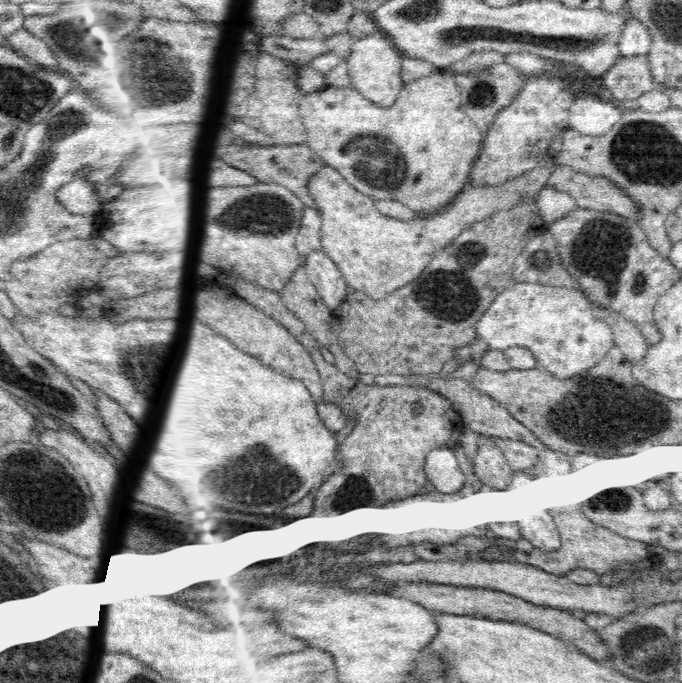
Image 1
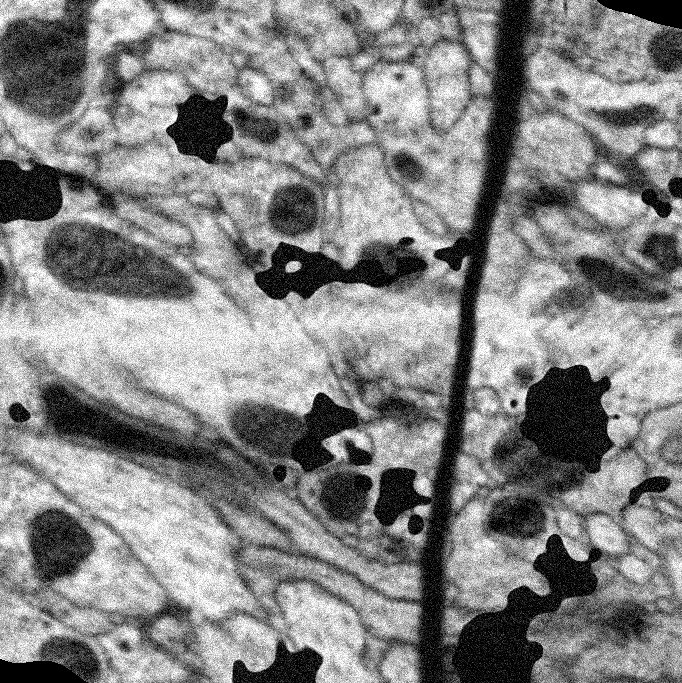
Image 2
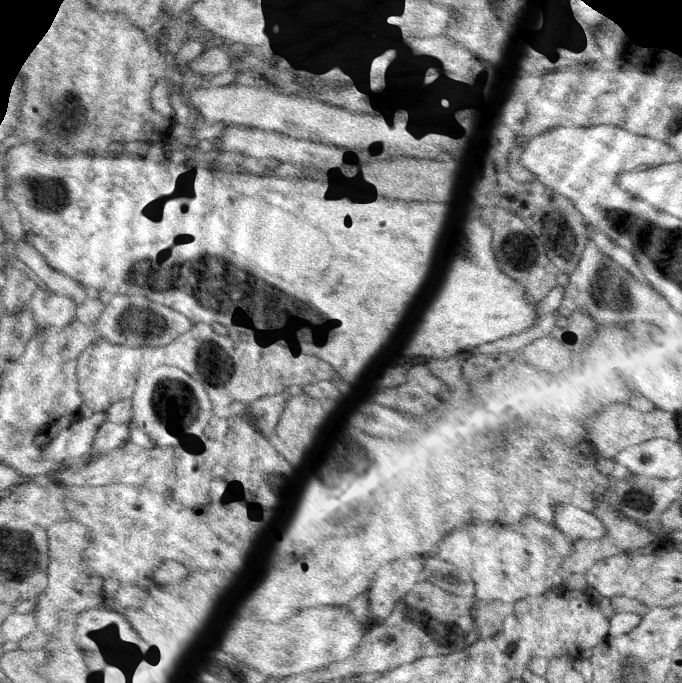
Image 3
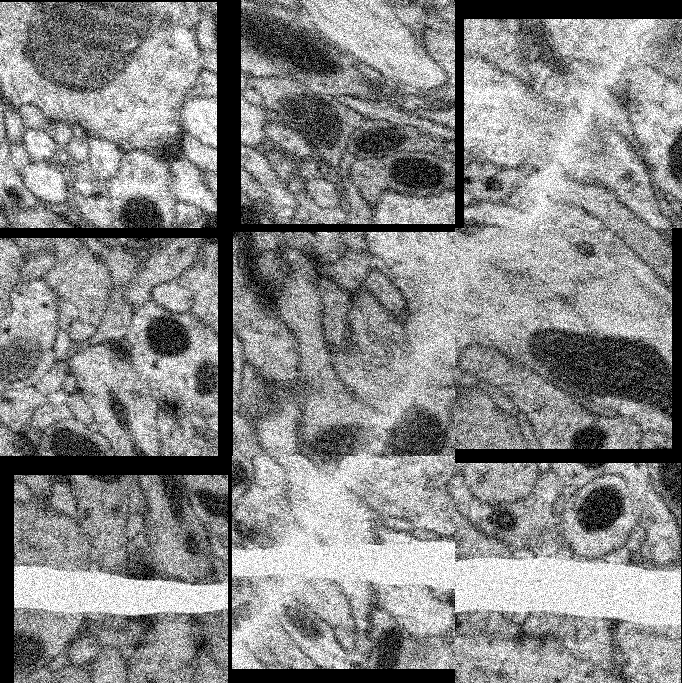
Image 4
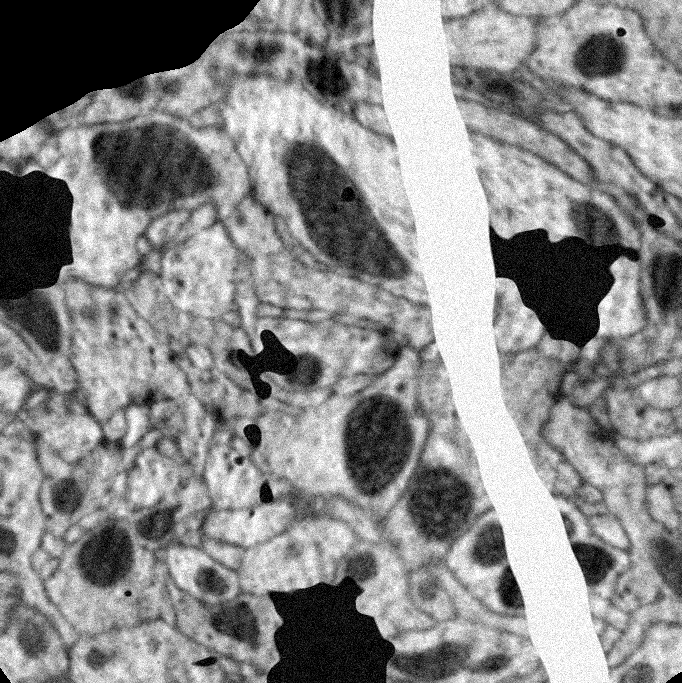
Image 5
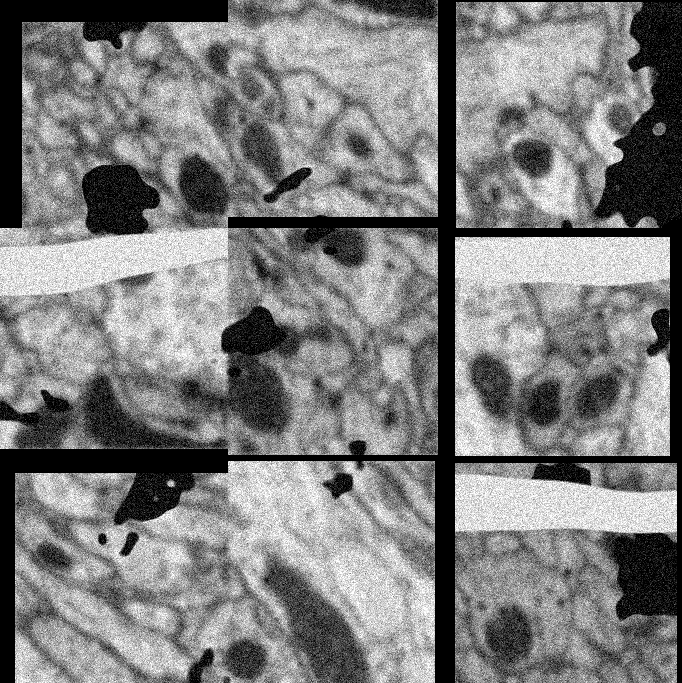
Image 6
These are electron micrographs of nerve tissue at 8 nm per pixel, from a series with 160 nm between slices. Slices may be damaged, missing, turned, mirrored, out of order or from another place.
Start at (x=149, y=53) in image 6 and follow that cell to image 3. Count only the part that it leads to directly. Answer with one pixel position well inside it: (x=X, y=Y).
(x=54, y=310)

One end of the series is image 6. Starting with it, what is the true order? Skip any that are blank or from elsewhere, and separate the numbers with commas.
6, 3, 4, 5, 2, 1

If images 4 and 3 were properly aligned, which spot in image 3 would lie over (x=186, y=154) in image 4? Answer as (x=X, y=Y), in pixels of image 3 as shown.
(x=654, y=421)

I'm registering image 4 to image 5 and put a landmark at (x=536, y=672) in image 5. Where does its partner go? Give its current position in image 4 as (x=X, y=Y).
(x=83, y=361)

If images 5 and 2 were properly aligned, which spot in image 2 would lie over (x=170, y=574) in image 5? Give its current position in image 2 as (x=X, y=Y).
(x=483, y=19)

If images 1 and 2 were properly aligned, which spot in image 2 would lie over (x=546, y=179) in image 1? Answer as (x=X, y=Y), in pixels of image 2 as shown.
(x=535, y=234)

